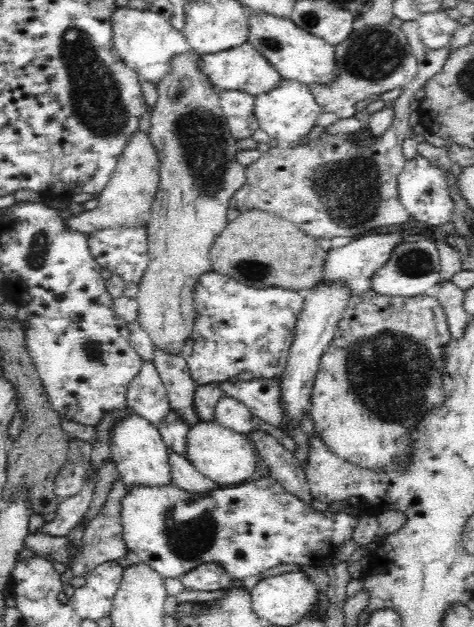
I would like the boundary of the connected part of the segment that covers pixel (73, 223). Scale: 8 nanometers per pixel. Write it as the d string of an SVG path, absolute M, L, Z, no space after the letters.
M135 131L126 142L119 155L116 167L112 170L110 181L100 193L98 207L84 211L66 220L68 230L89 234L108 227L144 227L150 219L152 203L156 199L159 185L159 157L149 134Z

